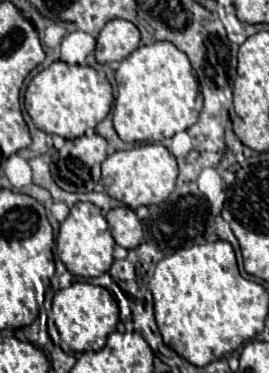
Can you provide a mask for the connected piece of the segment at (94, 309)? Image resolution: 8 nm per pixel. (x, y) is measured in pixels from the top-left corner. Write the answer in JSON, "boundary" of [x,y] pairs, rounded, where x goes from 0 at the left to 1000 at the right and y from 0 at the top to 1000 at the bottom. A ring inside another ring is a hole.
{"boundary":[[[271,759],[264,769],[212,780],[186,834],[227,906],[216,928],[253,949],[383,936],[398,903],[442,866],[442,823],[420,791],[390,769],[338,759]]]}

